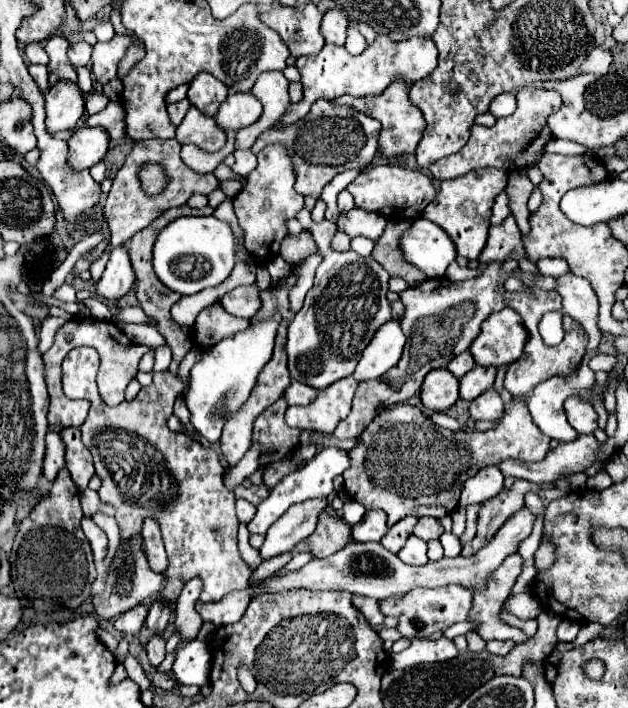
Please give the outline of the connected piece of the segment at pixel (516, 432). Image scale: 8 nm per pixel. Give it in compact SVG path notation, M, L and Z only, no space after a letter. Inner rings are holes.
M524 396L512 398L512 404L508 406L508 410L500 418L500 422L486 432L444 430L444 428L432 424L430 420L426 420L426 416L416 406L410 406L410 404L398 404L390 410L382 410L372 420L372 424L362 432L360 444L348 452L352 466L342 474L344 490L348 492L348 496L352 500L364 504L366 510L374 510L374 508L384 510L388 514L388 526L394 526L400 518L410 516L410 514L416 518L448 516L458 506L462 486L470 478L470 474L478 474L484 466L500 464L502 460L508 460L508 458L538 462L538 460L544 460L544 456L548 454L550 438L544 436L540 432L540 428L532 422L524 400L526 400Z

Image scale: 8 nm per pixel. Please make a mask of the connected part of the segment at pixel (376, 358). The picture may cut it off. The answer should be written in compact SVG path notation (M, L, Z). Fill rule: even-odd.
M392 318L388 320L388 324L382 324L376 330L376 336L368 344L368 348L362 352L354 378L358 382L380 378L400 360L402 348L404 348L404 334L400 330L400 324Z

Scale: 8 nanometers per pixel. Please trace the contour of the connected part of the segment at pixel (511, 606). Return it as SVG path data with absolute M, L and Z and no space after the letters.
M524 592L518 596L512 596L506 600L506 608L520 620L530 620L536 618L542 608L540 608L540 600L536 600L534 592Z

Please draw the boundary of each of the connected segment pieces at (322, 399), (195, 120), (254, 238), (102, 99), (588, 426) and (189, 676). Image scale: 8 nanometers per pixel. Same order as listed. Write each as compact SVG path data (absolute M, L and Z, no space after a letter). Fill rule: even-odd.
M352 376L330 384L328 388L320 390L312 404L290 406L286 412L286 424L302 430L318 430L324 434L334 432L338 422L342 422L350 412L356 386L358 382Z
M190 106L182 124L176 128L176 140L180 144L196 144L206 152L218 152L226 144L226 134L214 118L204 116Z
M270 144L258 154L258 166L246 178L246 188L234 198L234 212L244 230L246 250L258 266L264 266L272 256L278 256L278 248L270 248L274 242L282 242L288 234L286 222L296 218L304 208L304 196L294 190L292 160L286 154L284 144Z
M82 92L84 102L86 102L86 110L88 114L96 114L100 110L106 108L106 104L110 102L102 92Z
M572 396L564 402L564 412L566 412L566 418L568 418L568 424L578 432L578 434L592 434L598 424L598 416L594 412L594 408L584 402L580 396Z
M190 640L178 648L172 672L182 684L204 686L208 684L210 666L212 666L212 654L208 646L200 640Z

